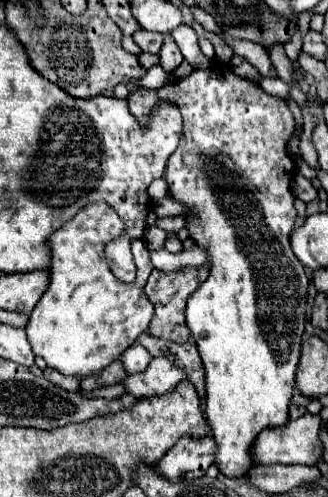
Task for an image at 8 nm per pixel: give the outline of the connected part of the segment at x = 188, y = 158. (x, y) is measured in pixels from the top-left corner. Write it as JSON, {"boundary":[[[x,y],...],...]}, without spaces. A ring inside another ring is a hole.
{"boundary":[[[213,64],[211,70],[193,70],[193,74],[189,74],[183,80],[177,80],[173,84],[165,84],[159,90],[135,90],[127,100],[129,100],[129,108],[131,112],[139,118],[141,124],[147,124],[151,110],[161,102],[171,102],[175,106],[179,106],[181,116],[183,116],[183,134],[179,138],[179,146],[177,150],[171,154],[169,162],[167,162],[167,170],[165,170],[165,180],[169,184],[169,196],[185,206],[189,206],[195,216],[187,216],[187,228],[189,228],[189,236],[195,240],[197,246],[207,248],[209,252],[209,262],[211,262],[211,272],[209,278],[199,286],[199,290],[195,290],[195,294],[191,294],[191,298],[187,300],[187,326],[197,342],[203,366],[205,366],[205,376],[207,376],[207,406],[205,406],[205,414],[207,414],[207,422],[211,426],[211,434],[215,440],[215,464],[219,468],[221,474],[225,474],[227,478],[241,478],[247,476],[249,470],[255,466],[255,462],[251,462],[251,450],[253,444],[259,436],[261,430],[265,428],[277,428],[277,426],[285,426],[289,424],[289,404],[293,398],[293,390],[295,390],[295,370],[299,364],[299,356],[301,356],[301,334],[305,330],[305,310],[307,310],[307,288],[309,288],[309,276],[305,266],[297,260],[297,256],[291,250],[291,232],[295,226],[295,206],[293,206],[293,194],[291,194],[291,180],[295,178],[295,164],[293,160],[287,156],[287,142],[291,138],[291,132],[295,128],[295,120],[293,114],[289,110],[289,106],[275,98],[269,96],[261,90],[259,84],[249,82],[245,78],[239,78],[235,72],[231,72],[233,68],[229,64]]]}

